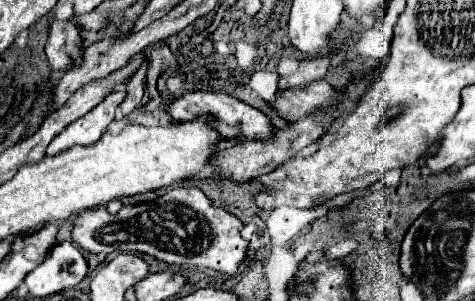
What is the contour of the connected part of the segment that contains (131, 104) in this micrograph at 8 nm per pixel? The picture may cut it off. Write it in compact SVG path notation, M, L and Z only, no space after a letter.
M145 58L143 64L139 66L139 70L131 78L127 78L127 82L125 82L125 92L127 94L125 94L125 99L120 105L123 114L133 112L137 108L137 104L141 102L144 95L143 80L145 80L147 68L149 68L149 60Z

